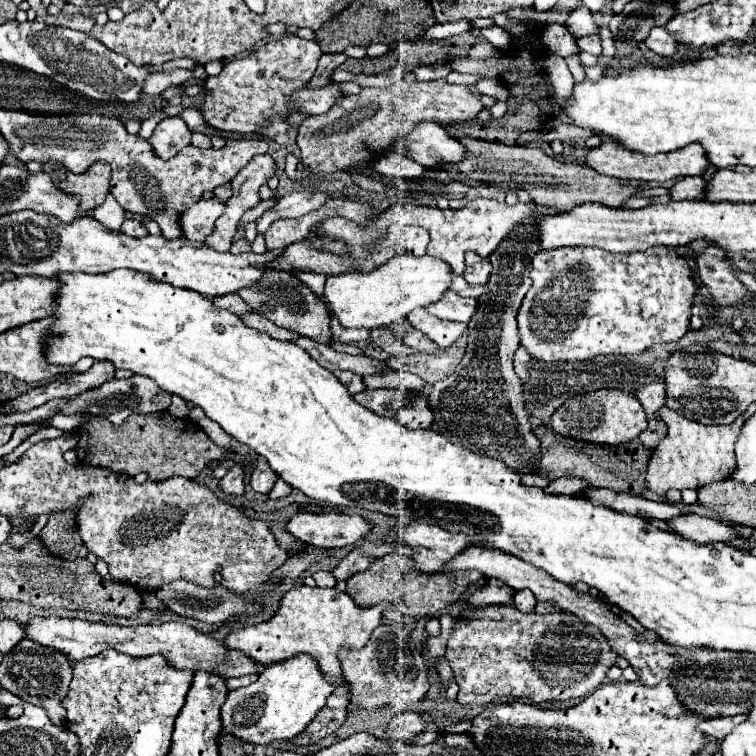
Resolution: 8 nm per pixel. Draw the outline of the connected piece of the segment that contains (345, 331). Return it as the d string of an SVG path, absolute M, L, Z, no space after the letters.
M329 310L329 316L331 316L331 326L337 326L337 332L333 330L333 340L335 342L359 342L359 340L367 340L369 338L369 330L341 326L339 320L331 314L331 310Z

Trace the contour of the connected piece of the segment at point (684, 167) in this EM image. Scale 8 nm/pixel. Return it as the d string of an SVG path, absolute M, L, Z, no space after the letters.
M605 140L599 148L589 150L587 154L587 166L597 170L599 174L613 176L613 178L635 178L635 180L647 180L647 182L665 182L681 176L703 176L711 162L707 160L707 154L701 144L689 144L685 148L673 150L669 154L655 154L655 156L643 156L639 152L627 150L623 144Z

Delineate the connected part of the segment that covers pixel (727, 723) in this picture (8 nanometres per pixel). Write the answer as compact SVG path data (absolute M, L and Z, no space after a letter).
M733 716L733 718L711 718L705 722L699 722L699 730L715 740L723 740L739 722L745 722L747 716Z

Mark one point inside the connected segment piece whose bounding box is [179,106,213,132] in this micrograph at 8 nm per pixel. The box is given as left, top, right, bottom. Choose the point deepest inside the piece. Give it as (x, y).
(192, 116)

